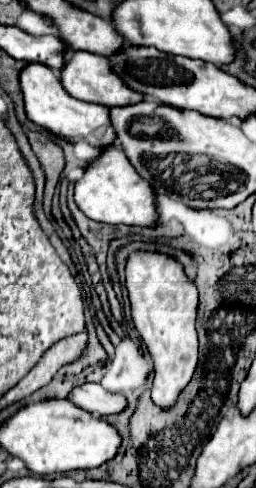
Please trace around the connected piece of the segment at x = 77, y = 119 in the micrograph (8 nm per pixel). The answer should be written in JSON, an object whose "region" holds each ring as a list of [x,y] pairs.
{"region":[[[36,62],[28,64],[20,70],[18,80],[20,80],[22,96],[24,96],[26,118],[30,122],[42,126],[44,130],[52,132],[54,136],[66,138],[68,142],[84,140],[96,148],[102,148],[102,146],[108,146],[114,142],[116,134],[114,134],[114,128],[108,118],[108,108],[100,106],[100,104],[80,102],[80,100],[68,96],[68,92],[60,84],[58,74],[54,74],[54,70],[50,70],[48,66],[36,64]]]}

